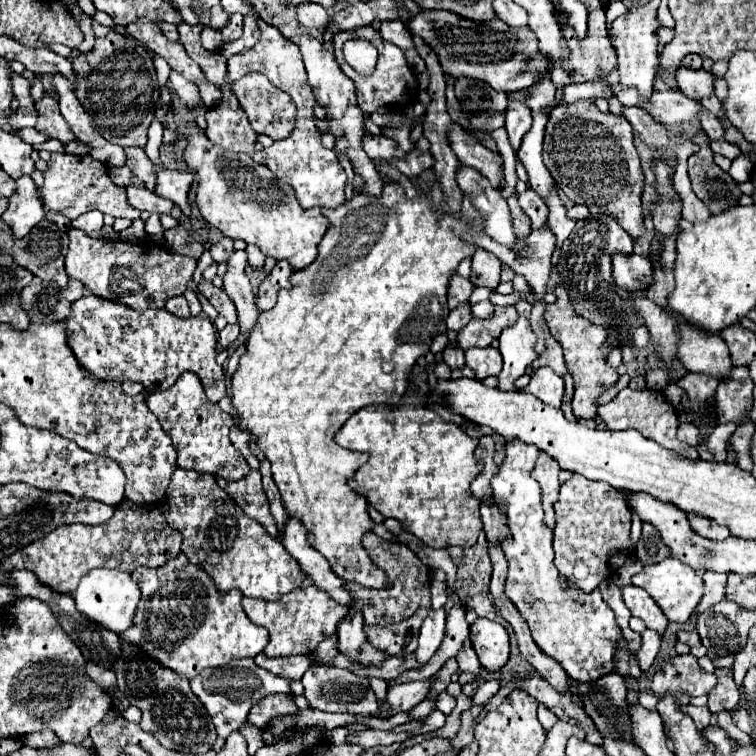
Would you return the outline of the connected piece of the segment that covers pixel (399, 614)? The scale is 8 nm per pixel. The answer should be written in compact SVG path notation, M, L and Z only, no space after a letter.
M367 533L363 537L363 547L371 555L373 563L383 569L389 577L389 587L383 591L367 593L367 599L353 599L351 611L361 611L365 625L391 625L399 623L403 619L409 619L417 609L429 609L431 607L431 595L429 595L429 567L421 563L421 559L405 545L401 543L389 543L377 537L375 533Z

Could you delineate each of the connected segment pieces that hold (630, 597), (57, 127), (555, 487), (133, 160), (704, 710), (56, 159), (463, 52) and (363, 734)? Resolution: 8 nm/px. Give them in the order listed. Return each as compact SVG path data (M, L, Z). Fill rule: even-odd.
M633 585L623 587L623 601L629 607L629 611L633 613L633 617L639 617L647 629L653 629L657 635L663 635L669 621L663 615L663 611L659 609L659 605L649 597L649 593L645 593L643 589L637 589Z
M45 95L43 99L39 99L35 103L35 109L39 113L37 129L41 133L47 133L49 137L59 139L61 143L73 141L71 129L67 129L67 123L63 121L63 115L59 113L59 105L57 105L57 99L53 95Z
M539 459L535 469L533 469L533 477L537 479L537 483L541 485L541 491L543 491L543 507L545 509L551 509L553 507L553 501L557 499L559 495L559 465L555 465L551 459Z
M125 147L125 157L127 157L127 167L139 175L141 183L145 185L145 189L149 189L151 193L155 193L155 171L153 171L153 163L147 159L145 151L139 147Z
M685 705L683 711L695 721L695 725L697 725L699 731L703 731L707 725L711 725L713 715L711 715L709 707L693 707L693 705Z
M51 153L49 169L45 171L45 183L41 187L45 197L45 207L57 213L63 213L67 219L75 219L91 209L99 209L101 213L125 219L139 219L141 211L133 209L127 203L125 189L117 187L107 173L107 167L101 161L95 161L91 155L67 155L67 153Z
M423 11L411 17L409 31L431 45L441 61L445 73L453 77L473 77L489 83L495 91L519 91L535 85L535 81L549 69L547 57L539 51L537 37L529 27L509 27L501 19L477 23L463 19L451 11Z
M365 729L365 731L357 731L351 733L347 737L347 743L351 745L361 745L363 749L369 747L377 747L377 745L391 745L391 743L403 743L407 737L407 733L393 733L393 731L375 731L375 729Z

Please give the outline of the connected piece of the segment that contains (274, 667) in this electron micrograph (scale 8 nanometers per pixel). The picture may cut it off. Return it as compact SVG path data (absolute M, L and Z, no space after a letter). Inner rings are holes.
M259 653L255 657L255 663L267 671L271 671L277 677L285 677L285 679L301 679L303 673L309 669L309 657L303 655L295 655L295 657L277 657L277 659L269 659L263 653Z

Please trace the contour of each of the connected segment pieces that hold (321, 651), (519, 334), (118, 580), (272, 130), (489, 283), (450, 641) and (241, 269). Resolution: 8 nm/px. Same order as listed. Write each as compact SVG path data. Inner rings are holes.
M333 635L333 637L329 637L327 641L323 641L323 643L319 643L319 647L315 649L315 659L319 661L319 663L327 663L327 661L331 661L331 657L335 657L337 655L337 649L335 649L335 641L337 641L337 637Z
M521 299L515 305L519 319L511 329L505 329L499 337L499 351L503 355L503 371L499 373L499 389L511 391L517 377L525 373L525 369L537 359L535 355L535 343L537 337L531 329L529 317L531 317L531 305Z
M101 567L101 569L89 571L81 579L81 583L75 589L73 597L75 597L77 609L83 615L91 617L93 621L103 625L105 629L111 629L115 633L123 633L133 623L133 617L135 617L135 611L137 611L137 603L141 599L141 591L139 591L139 585L131 579L131 573Z
M249 73L247 77L243 77L241 81L237 81L233 85L233 93L239 97L239 103L243 105L251 127L257 133L263 133L267 137L271 137L273 141L285 139L291 135L293 125L295 125L295 103L289 95L281 93L277 87L273 87L267 77L263 73Z
M477 247L471 265L471 283L475 287L487 287L495 291L495 287L499 285L499 271L501 271L501 261L493 253Z
M453 607L447 615L447 635L443 639L441 649L435 653L435 657L423 669L403 673L403 677L399 677L395 681L419 681L419 679L433 677L447 659L455 657L461 651L461 645L467 637L469 637L469 623L465 621L465 609L463 607Z
M235 251L227 263L227 273L223 277L223 289L237 307L240 330L249 335L249 331L253 329L259 317L259 311L255 307L255 295L249 283L249 277L245 275L245 267L247 267L247 253Z

